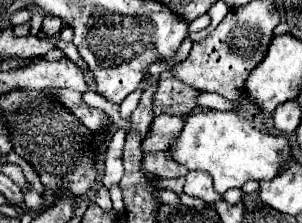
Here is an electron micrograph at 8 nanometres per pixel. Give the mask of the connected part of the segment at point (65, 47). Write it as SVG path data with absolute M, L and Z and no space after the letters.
M56 40L56 48L58 50L62 50L70 60L74 60L78 66L82 66L86 72L88 72L88 68L86 68L86 64L84 64L84 60L80 58L80 54L78 54L78 50L76 50L76 46L72 44L72 42L62 42L62 40Z

